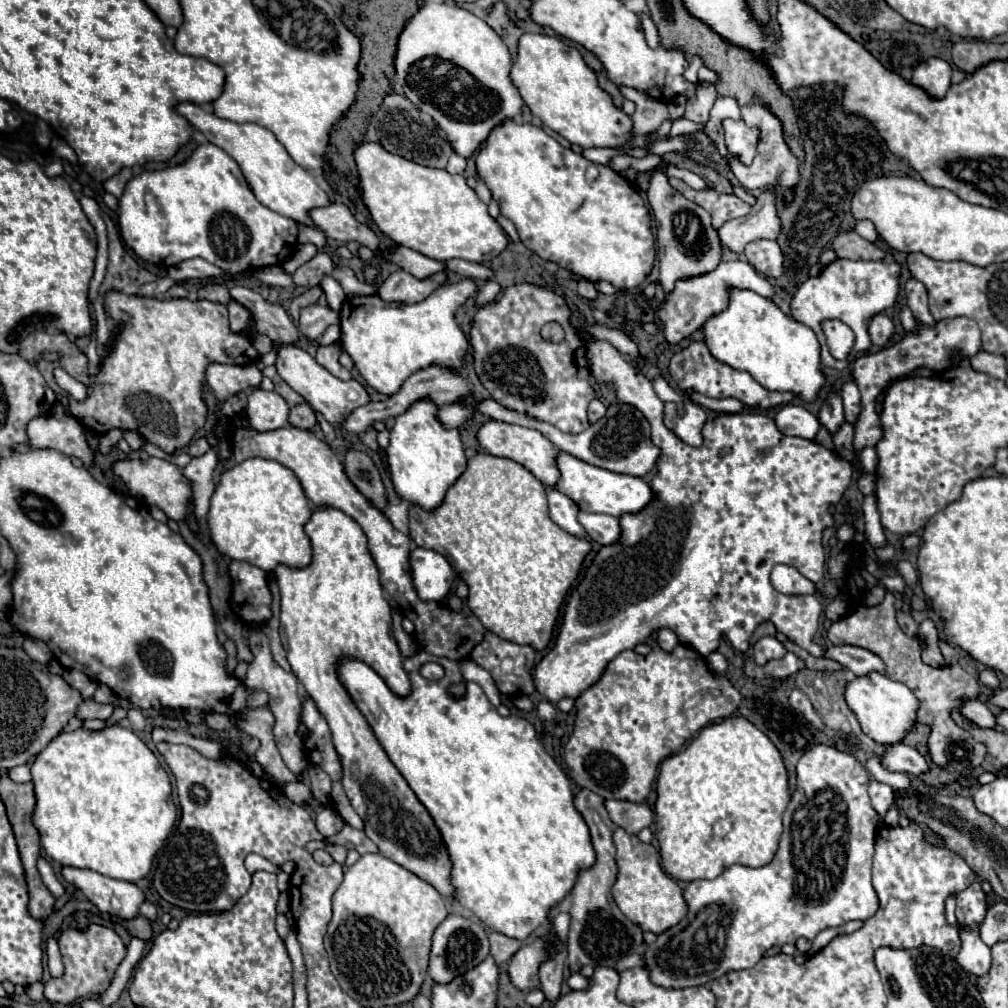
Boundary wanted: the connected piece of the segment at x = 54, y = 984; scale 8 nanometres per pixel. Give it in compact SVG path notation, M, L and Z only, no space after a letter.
M90 924L86 932L78 932L76 928L60 932L58 944L64 962L64 976L50 978L44 990L44 996L50 1002L58 1002L58 1004L74 1004L78 998L92 998L102 994L110 986L110 980L118 964L126 956L126 946L120 940L120 936L114 930L98 924Z

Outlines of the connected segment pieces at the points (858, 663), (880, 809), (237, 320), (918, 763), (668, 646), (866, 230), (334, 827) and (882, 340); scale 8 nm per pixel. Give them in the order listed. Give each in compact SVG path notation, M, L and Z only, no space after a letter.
M832 646L826 650L826 656L836 660L844 670L850 670L854 676L868 676L870 672L884 674L886 670L876 654L858 646Z
M872 780L870 788L868 788L868 794L872 798L872 806L876 808L876 812L880 816L880 824L884 822L884 814L895 802L894 790L888 788L889 786L877 780Z
M232 300L228 304L228 312L230 312L230 328L234 332L242 332L250 320L250 312L242 304L238 304L236 300Z
M894 744L886 748L886 754L882 756L884 766L890 772L908 772L908 774L926 774L930 770L926 758L916 750L906 744Z
M668 628L659 629L658 642L662 644L662 648L668 652L668 650L672 650L674 646L676 646L676 642L678 642L678 638L676 638L676 634L672 632L672 630L668 630Z
M858 220L854 230L856 230L862 238L866 238L866 240L870 240L870 242L874 242L874 240L878 238L878 234L876 234L876 230L874 230L874 224L872 224L870 220Z
M326 806L316 816L316 828L318 828L318 832L322 836L334 836L334 834L338 834L344 828L344 820L334 808Z
M876 314L872 318L872 324L870 324L870 336L872 336L872 344L876 346L884 346L894 334L894 324L888 316L884 314Z

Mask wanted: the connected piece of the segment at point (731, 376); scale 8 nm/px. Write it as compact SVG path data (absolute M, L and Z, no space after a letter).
M692 342L688 348L684 348L672 356L670 378L682 392L694 390L694 392L700 392L710 398L730 398L732 396L732 398L742 400L750 408L784 406L794 398L794 394L790 394L790 392L770 392L770 390L762 388L748 372L734 370L732 366L716 360L704 342Z

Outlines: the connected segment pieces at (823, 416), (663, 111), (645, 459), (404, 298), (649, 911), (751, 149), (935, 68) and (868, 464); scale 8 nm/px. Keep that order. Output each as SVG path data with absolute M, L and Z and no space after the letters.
M830 392L828 400L824 402L822 410L820 410L820 422L822 426L832 434L836 432L836 428L840 428L840 424L844 424L844 408L842 408L842 398L834 392Z
M620 88L620 90L624 94L624 98L636 102L636 112L632 114L632 136L635 141L656 132L656 128L660 128L660 124L664 120L670 120L668 106L664 102L658 102L658 100L646 96L638 90L632 90L632 88Z
M482 400L478 406L476 406L482 414L494 418L494 420L500 420L500 422L510 422L510 424L520 424L520 426L526 426L526 428L534 428L534 430L540 430L552 444L556 444L562 452L566 454L572 454L592 466L598 466L598 468L604 468L604 470L610 470L610 472L620 472L620 474L632 474L632 476L646 476L654 466L656 466L656 460L660 456L660 448L652 444L650 440L650 424L648 420L644 418L644 414L640 410L636 410L634 406L630 404L622 404L622 402L614 402L608 406L608 412L604 418L600 418L596 424L588 426L584 432L580 434L566 434L566 432L560 432L556 426L552 424L546 424L546 422L540 422L536 418L530 418L526 414L518 414L518 412L512 412L512 410L506 410L502 408L496 400Z
M396 270L382 282L382 286L378 288L378 296L382 300L400 300L400 304L414 304L428 298L428 294L444 282L446 276L442 272L434 274L428 280L418 280L404 270Z
M622 828L614 830L614 844L618 850L618 880L612 886L612 894L624 916L628 916L628 920L638 924L644 932L654 934L662 934L664 930L676 926L688 914L688 906L682 898L682 888L660 868L656 848L640 842L638 836L628 834Z
M722 120L724 126L724 142L732 158L740 160L742 164L752 164L756 156L756 146L760 138L760 130L748 126L744 120Z
M928 58L916 66L910 82L916 84L918 88L924 88L924 92L928 92L928 96L940 100L946 96L950 84L952 84L950 76L952 76L952 68L948 62L944 62L940 58Z
M864 448L864 450L858 454L858 460L860 460L864 472L874 472L874 470L876 470L878 458L876 458L876 450L874 450L874 448Z

